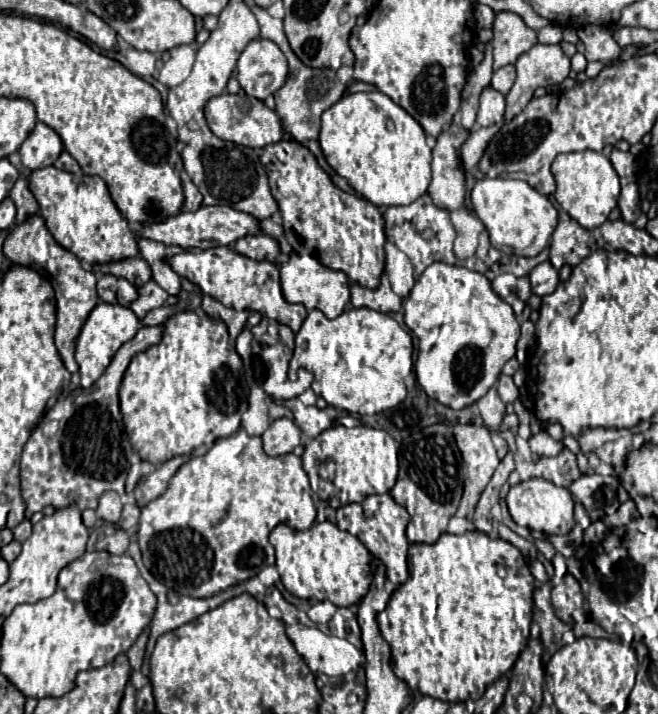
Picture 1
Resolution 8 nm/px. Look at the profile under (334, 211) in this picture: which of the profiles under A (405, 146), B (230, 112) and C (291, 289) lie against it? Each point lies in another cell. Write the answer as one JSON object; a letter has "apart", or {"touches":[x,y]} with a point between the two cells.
{"A":{"touches":[369,201]},"B":{"touches":[272,143]},"C":{"touches":[329,267]}}

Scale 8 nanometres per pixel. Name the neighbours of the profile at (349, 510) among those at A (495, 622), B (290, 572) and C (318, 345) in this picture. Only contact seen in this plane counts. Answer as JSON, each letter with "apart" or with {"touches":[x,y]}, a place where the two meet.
{"A":{"touches":[408,566]},"B":{"touches":[357,539]},"C":"apart"}

